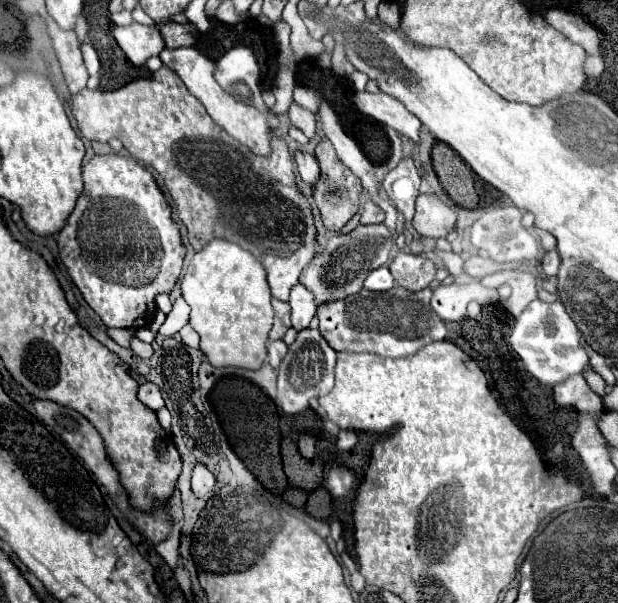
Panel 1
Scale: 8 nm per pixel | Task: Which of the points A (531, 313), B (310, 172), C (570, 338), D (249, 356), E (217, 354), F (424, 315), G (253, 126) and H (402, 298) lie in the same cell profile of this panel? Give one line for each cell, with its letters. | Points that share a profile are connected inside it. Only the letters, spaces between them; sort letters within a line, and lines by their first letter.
A C
B
D E
F H
G

